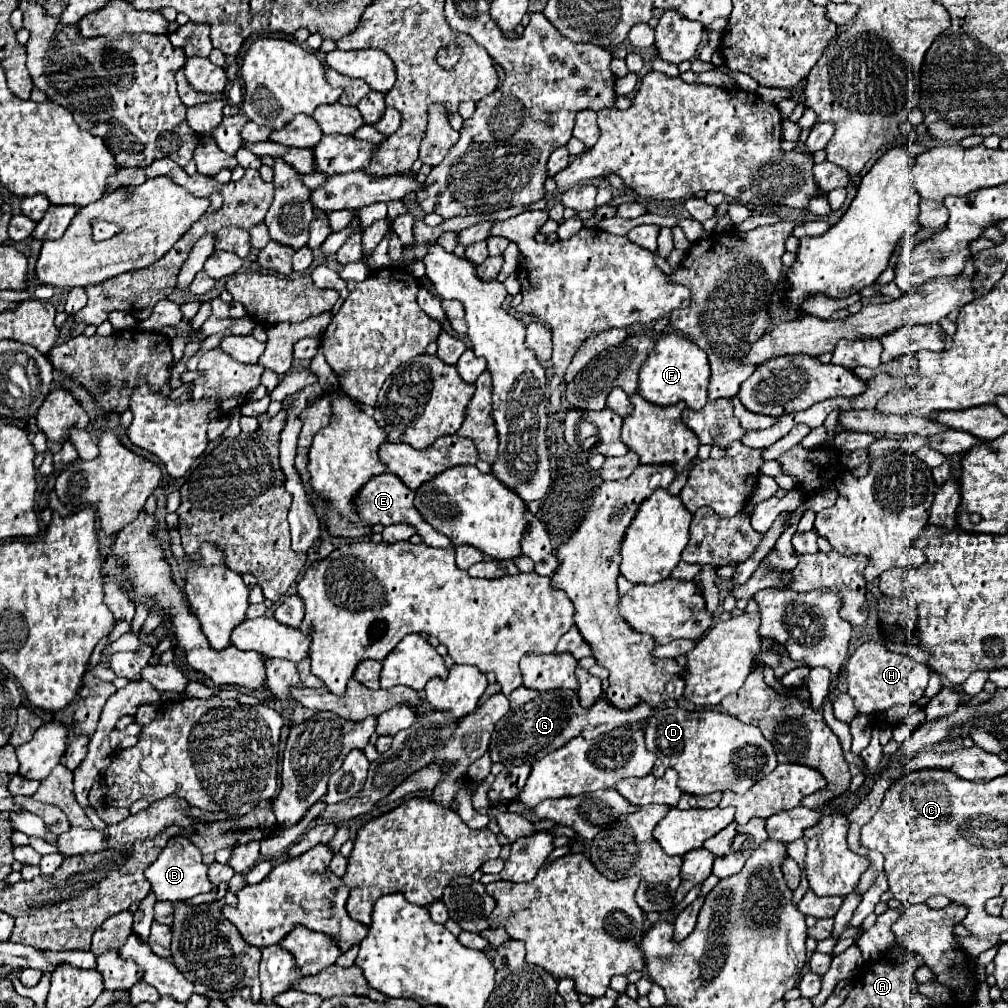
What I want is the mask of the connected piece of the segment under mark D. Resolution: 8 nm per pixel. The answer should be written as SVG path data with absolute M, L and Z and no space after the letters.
M664 709L646 719L644 735L648 751L658 757L652 773L660 777L668 767L676 769L682 793L690 795L708 795L714 791L746 793L778 765L774 749L762 737L762 731L722 711Z

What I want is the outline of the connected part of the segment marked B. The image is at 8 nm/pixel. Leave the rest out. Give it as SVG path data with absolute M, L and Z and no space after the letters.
M176 837L176 841L182 843L180 853L172 853L170 847L164 847L158 859L144 871L146 879L152 883L152 893L158 901L186 901L212 889L212 883L208 879L208 865L202 863L200 849L188 837Z

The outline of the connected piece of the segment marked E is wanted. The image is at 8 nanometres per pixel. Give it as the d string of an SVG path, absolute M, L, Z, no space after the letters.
M382 473L378 477L370 477L368 483L364 483L360 487L360 491L354 495L352 503L354 503L354 511L356 515L370 525L394 525L394 523L410 523L418 529L418 535L424 537L424 543L430 547L442 547L442 549L454 549L454 545L440 533L436 533L430 525L426 525L426 521L422 521L420 513L414 509L414 493L410 487L406 487L398 477L394 477L392 473Z

